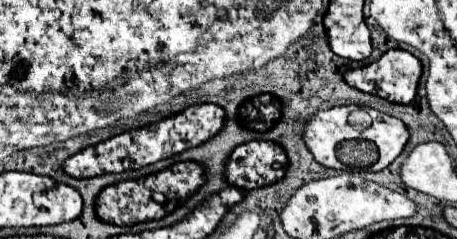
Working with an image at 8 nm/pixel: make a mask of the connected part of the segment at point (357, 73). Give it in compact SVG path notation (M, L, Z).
M388 50L368 66L346 70L344 80L348 82L348 86L352 86L360 92L386 98L388 102L394 102L394 104L410 104L416 96L416 86L418 86L420 74L422 74L422 64L416 56L412 56L406 50Z

